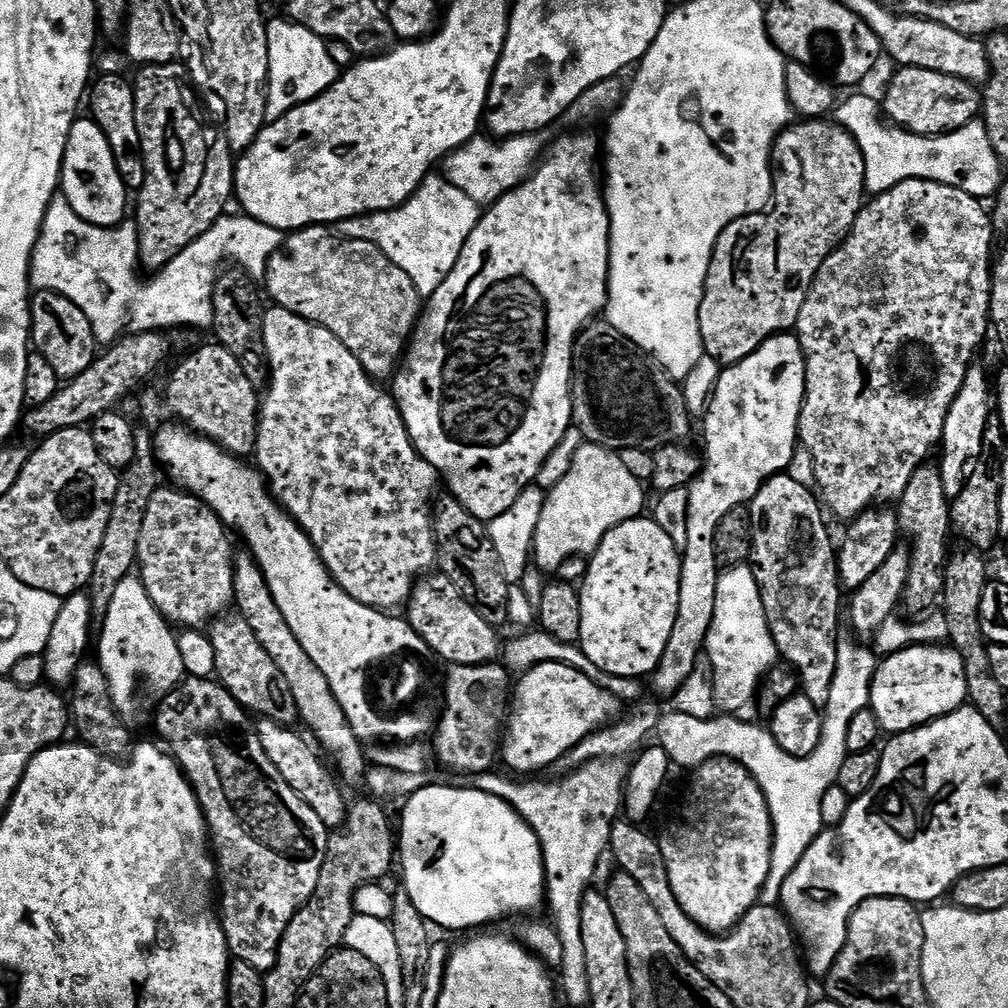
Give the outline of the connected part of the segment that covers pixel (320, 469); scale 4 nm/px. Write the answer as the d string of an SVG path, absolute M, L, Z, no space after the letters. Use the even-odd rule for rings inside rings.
M275 306L269 307L265 311L264 321L262 322L262 330L260 336L262 337L262 351L268 361L268 383L262 392L262 399L260 403L260 421L258 422L258 432L256 434L256 450L254 453L255 467L259 468L260 473L264 475L268 482L268 490L271 492L273 498L280 503L281 507L289 513L296 520L296 525L304 531L310 542L316 547L316 553L320 556L320 561L324 563L329 575L332 576L334 582L346 590L346 594L350 594L350 598L354 598L358 602L362 602L371 608L378 608L381 610L396 610L396 607L407 605L409 596L412 595L412 588L416 585L417 578L425 575L429 571L428 567L433 567L436 564L436 539L432 533L432 508L434 497L437 495L436 484L441 483L440 475L434 470L434 466L430 466L430 462L426 462L426 458L422 458L422 454L418 454L418 450L414 446L414 442L408 433L406 422L402 422L402 414L398 410L396 401L387 387L381 386L377 381L373 380L371 376L366 374L366 370L358 358L354 358L354 354L350 354L350 350L346 350L346 346L342 346L342 342L338 342L338 338L334 338L334 334L330 334L330 330L326 330L322 326L318 326L314 322L310 322L306 318L302 318L298 314L294 314L288 308L277 308Z

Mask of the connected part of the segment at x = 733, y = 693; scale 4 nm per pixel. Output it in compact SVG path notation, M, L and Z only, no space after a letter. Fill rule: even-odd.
M747 563L737 564L734 568L725 568L718 578L718 602L714 602L714 622L708 631L706 657L713 672L713 694L716 707L720 712L740 712L747 706L748 700L755 701L758 691L769 670L778 660L776 643L770 634L766 622L766 610L762 606L762 594Z

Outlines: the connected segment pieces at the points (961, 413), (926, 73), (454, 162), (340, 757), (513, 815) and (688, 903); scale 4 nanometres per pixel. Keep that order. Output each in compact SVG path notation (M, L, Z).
M979 366L969 368L954 402L950 402L950 410L946 414L946 426L942 430L938 448L942 490L949 498L962 494L962 486L966 486L972 465L985 455L984 439L986 426L994 412L993 400L994 396L990 391L990 376L987 376Z
M900 68L889 82L884 100L882 96L882 112L897 128L919 136L941 136L957 132L981 115L982 92L969 80L954 78L950 74L938 74L934 70L921 68Z
M527 132L521 136L497 138L491 134L471 136L458 150L449 152L442 161L442 175L462 194L474 198L481 206L497 204L510 190L523 184L540 163L550 140L544 132Z
M251 554L243 555L237 555L232 565L235 611L246 622L246 626L254 630L254 638L262 642L262 650L274 658L274 666L282 670L282 678L286 678L286 686L294 698L297 717L302 724L304 720L305 726L316 735L315 743L320 743L326 751L332 752L339 779L345 785L360 784L366 773L365 745L357 739L346 714L342 714L342 706L338 706L338 698L334 698L330 682L326 682L326 674L314 666L310 654L302 650L302 642L294 638L294 630L286 626L286 618L282 618L282 610L278 610L278 602L274 602L274 594L270 594L266 578L256 565L255 558Z
M443 783L430 785L428 788L420 789L416 793L407 797L403 801L404 813L400 816L400 826L398 822L398 868L404 871L404 882L402 889L410 896L411 902L417 908L418 914L422 916L424 921L429 925L437 924L440 928L453 928L454 931L460 932L463 928L476 928L472 930L480 930L483 924L492 924L495 920L500 920L503 916L516 916L519 912L522 914L532 914L536 907L543 905L546 900L544 891L544 859L540 850L538 838L528 823L505 802L494 798L490 794L482 794L482 790L474 790L471 786L467 788L458 788L449 786L443 788Z
M719 758L706 760L704 764L696 766L691 774L693 774L692 781L689 782L688 793L685 794L684 801L680 804L680 813L665 826L664 833L659 833L658 836L662 850L662 862L666 862L666 874L670 878L670 890L674 890L674 898L678 898L678 906L682 906L682 910L686 910L689 918L698 922L698 926L702 926L707 932L723 934L732 931L740 923L740 919L760 899L760 892L766 884L766 878L772 865L772 815L768 810L768 803L758 786L758 782L738 761Z

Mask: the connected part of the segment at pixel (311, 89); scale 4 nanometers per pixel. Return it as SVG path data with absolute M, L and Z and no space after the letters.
M287 18L269 19L267 25L270 66L266 89L266 121L271 122L282 118L282 114L294 110L298 105L318 98L340 77L342 69L336 65L334 58L330 58L326 41L306 30L306 26Z

